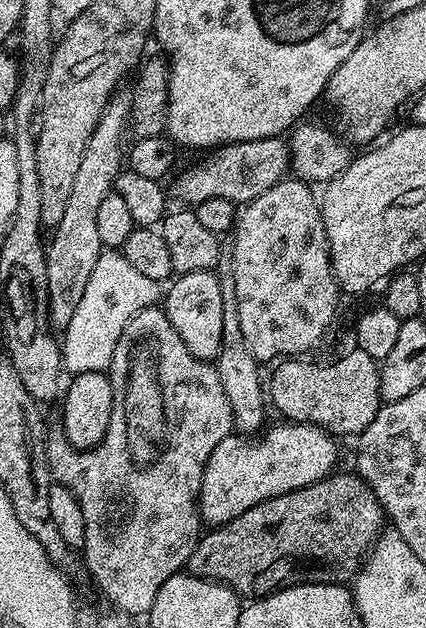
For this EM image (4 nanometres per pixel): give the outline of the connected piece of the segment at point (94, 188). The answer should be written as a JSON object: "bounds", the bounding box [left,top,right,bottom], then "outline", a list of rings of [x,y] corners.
{"bounds":[46,91,130,330],"outline":[[[129,91],[115,92],[104,114],[100,114],[100,122],[96,122],[96,130],[92,130],[92,138],[88,138],[88,146],[84,146],[84,154],[80,157],[80,166],[76,169],[76,179],[72,182],[72,191],[68,193],[64,214],[57,226],[52,229],[51,236],[54,237],[51,240],[49,237],[46,244],[48,266],[46,310],[50,315],[51,329],[64,330],[68,322],[72,322],[72,314],[76,314],[76,306],[80,306],[80,298],[84,298],[88,278],[92,278],[96,258],[100,258],[104,251],[96,227],[96,209],[113,189],[115,178],[124,168],[122,139],[127,139],[128,136],[130,97]]]}

